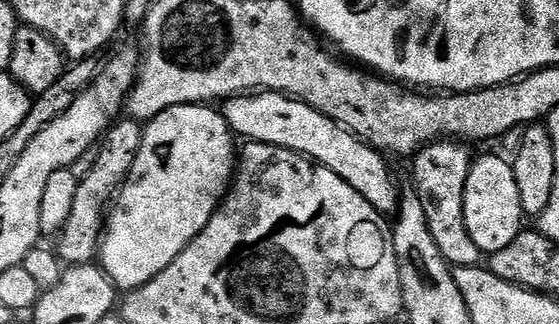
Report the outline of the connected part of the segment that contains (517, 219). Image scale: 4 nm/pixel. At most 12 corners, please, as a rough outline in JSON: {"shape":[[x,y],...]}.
{"shape":[[476,157],[463,219],[484,255],[525,229],[515,167]]}

